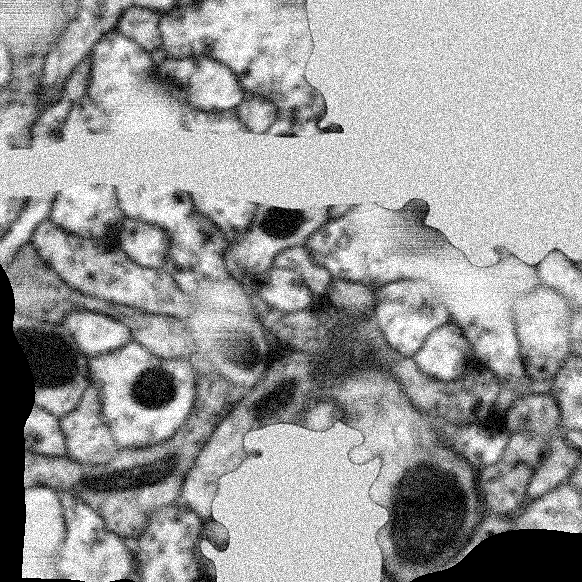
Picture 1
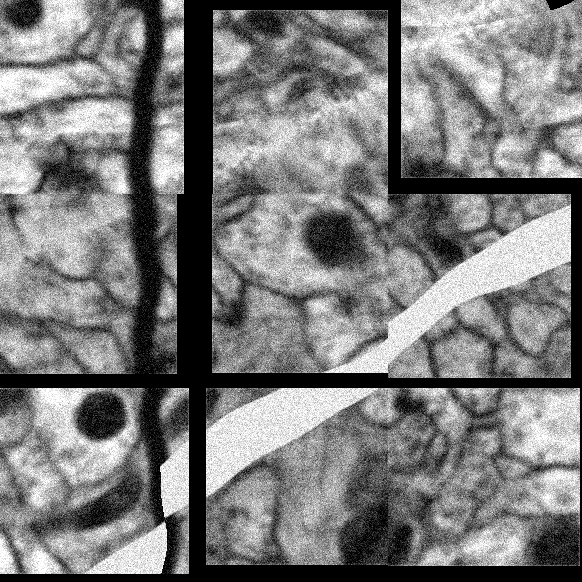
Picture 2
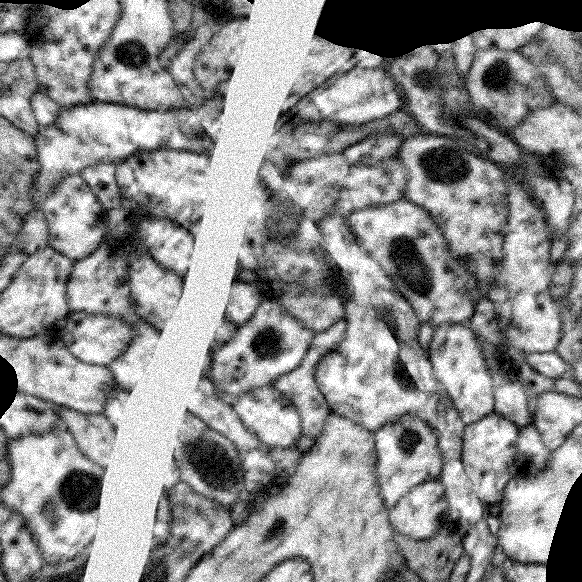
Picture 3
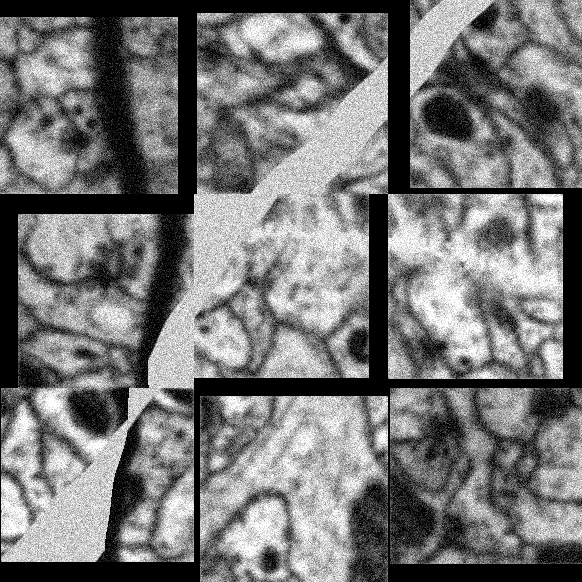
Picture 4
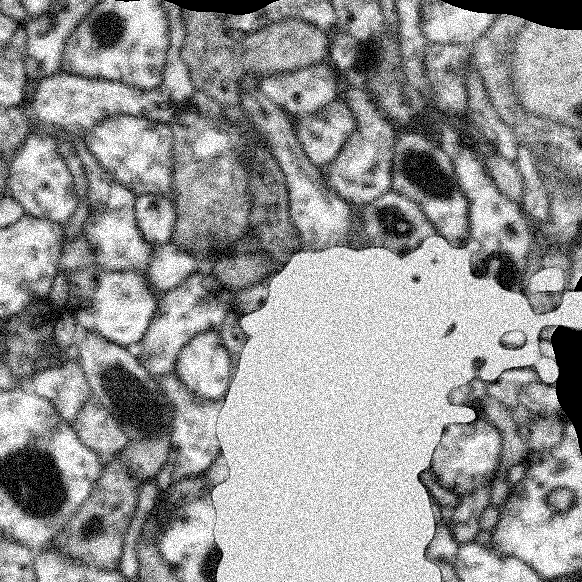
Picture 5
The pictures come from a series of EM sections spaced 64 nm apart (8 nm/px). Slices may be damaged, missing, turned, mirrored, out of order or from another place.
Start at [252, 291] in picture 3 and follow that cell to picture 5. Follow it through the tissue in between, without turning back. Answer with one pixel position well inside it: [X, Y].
[169, 265]

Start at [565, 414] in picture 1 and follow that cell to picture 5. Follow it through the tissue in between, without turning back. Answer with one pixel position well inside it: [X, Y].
[552, 545]

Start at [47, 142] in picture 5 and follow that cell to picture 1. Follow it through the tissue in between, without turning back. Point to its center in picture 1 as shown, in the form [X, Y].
[119, 66]

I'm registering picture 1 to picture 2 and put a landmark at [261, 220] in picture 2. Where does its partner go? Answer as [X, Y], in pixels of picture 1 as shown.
[356, 220]

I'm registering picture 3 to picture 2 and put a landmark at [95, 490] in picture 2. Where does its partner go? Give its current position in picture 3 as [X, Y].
[69, 561]

